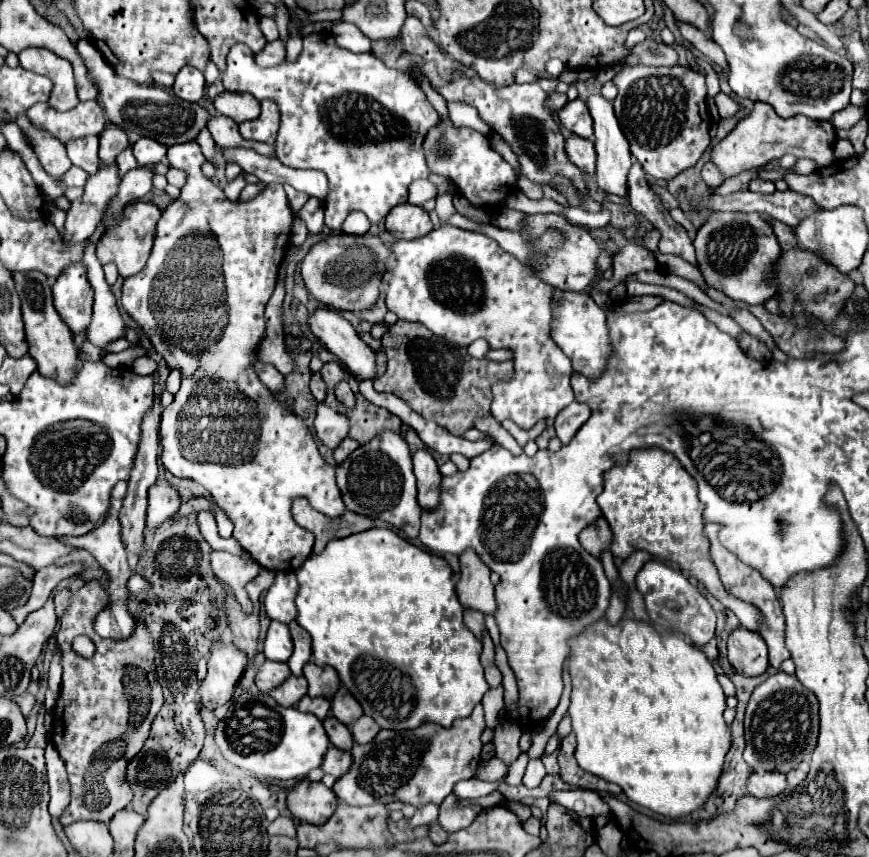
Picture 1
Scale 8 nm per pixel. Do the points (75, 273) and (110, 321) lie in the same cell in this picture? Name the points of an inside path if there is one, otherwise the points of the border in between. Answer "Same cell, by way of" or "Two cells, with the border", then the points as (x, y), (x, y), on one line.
Two cells, with the border (82, 261), (86, 265), (88, 280), (94, 292), (92, 317), (82, 337)

